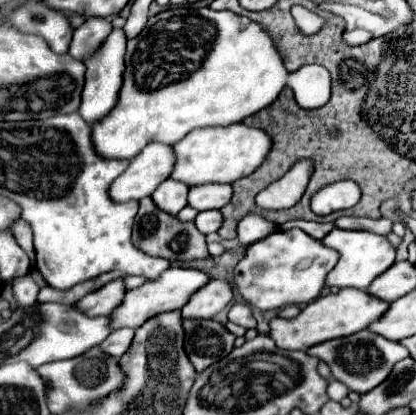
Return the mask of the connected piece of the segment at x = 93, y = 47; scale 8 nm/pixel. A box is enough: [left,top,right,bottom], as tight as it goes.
[69,17,113,61]

